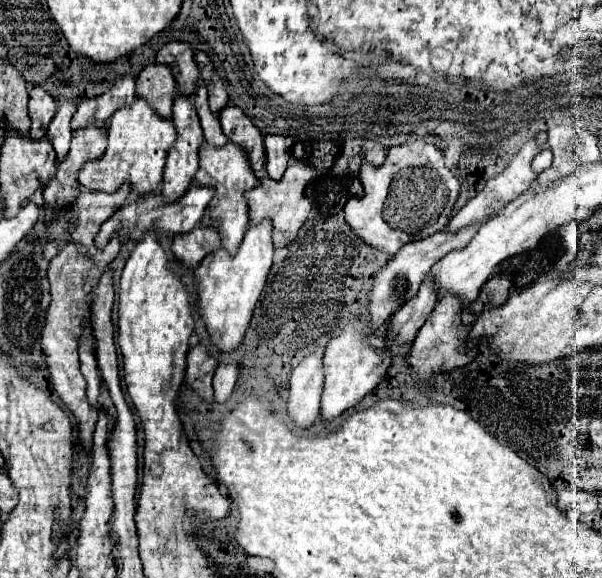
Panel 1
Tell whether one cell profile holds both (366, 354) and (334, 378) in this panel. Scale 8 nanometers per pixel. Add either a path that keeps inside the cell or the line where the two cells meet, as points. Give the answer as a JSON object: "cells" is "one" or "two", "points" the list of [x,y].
{"cells":"one","points":[[356,381],[347,383]]}

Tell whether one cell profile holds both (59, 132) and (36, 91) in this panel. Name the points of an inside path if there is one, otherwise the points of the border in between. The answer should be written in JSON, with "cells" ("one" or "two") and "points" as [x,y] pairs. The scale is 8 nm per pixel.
{"cells":"two","points":[[46,137],[49,126],[51,125],[51,122],[53,121],[55,114],[57,113],[59,104]]}

